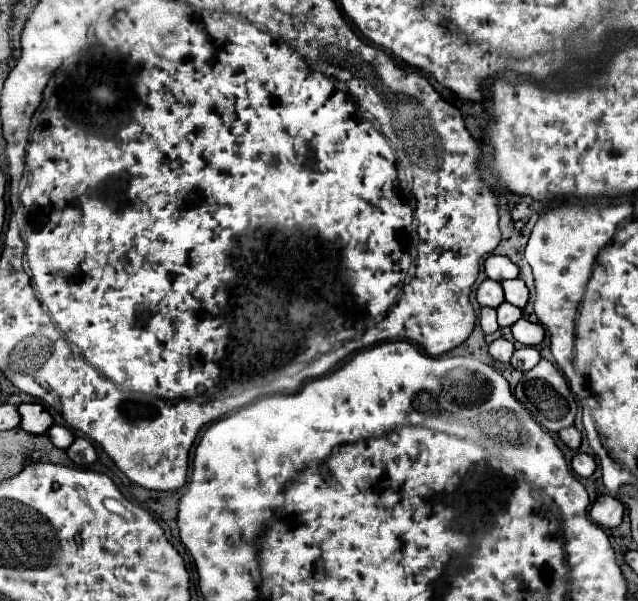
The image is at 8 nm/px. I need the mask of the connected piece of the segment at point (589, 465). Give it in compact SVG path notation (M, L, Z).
M576 453L572 459L572 469L578 477L590 477L596 469L596 461L588 453Z

